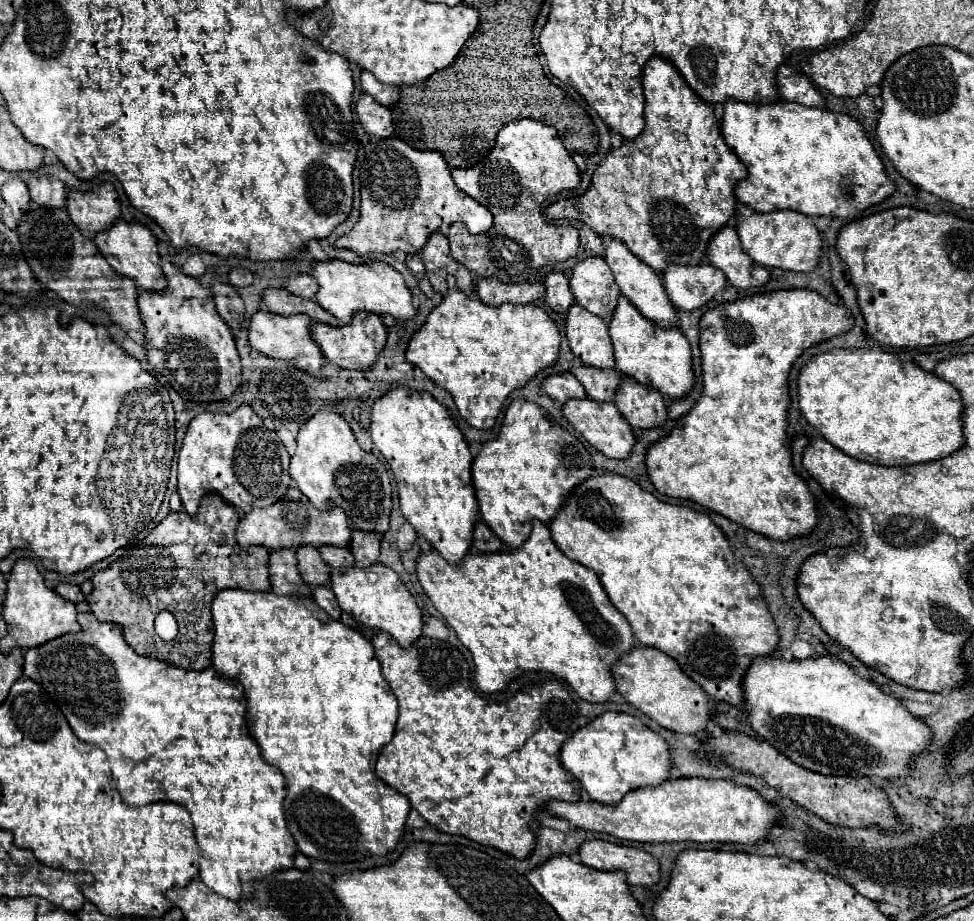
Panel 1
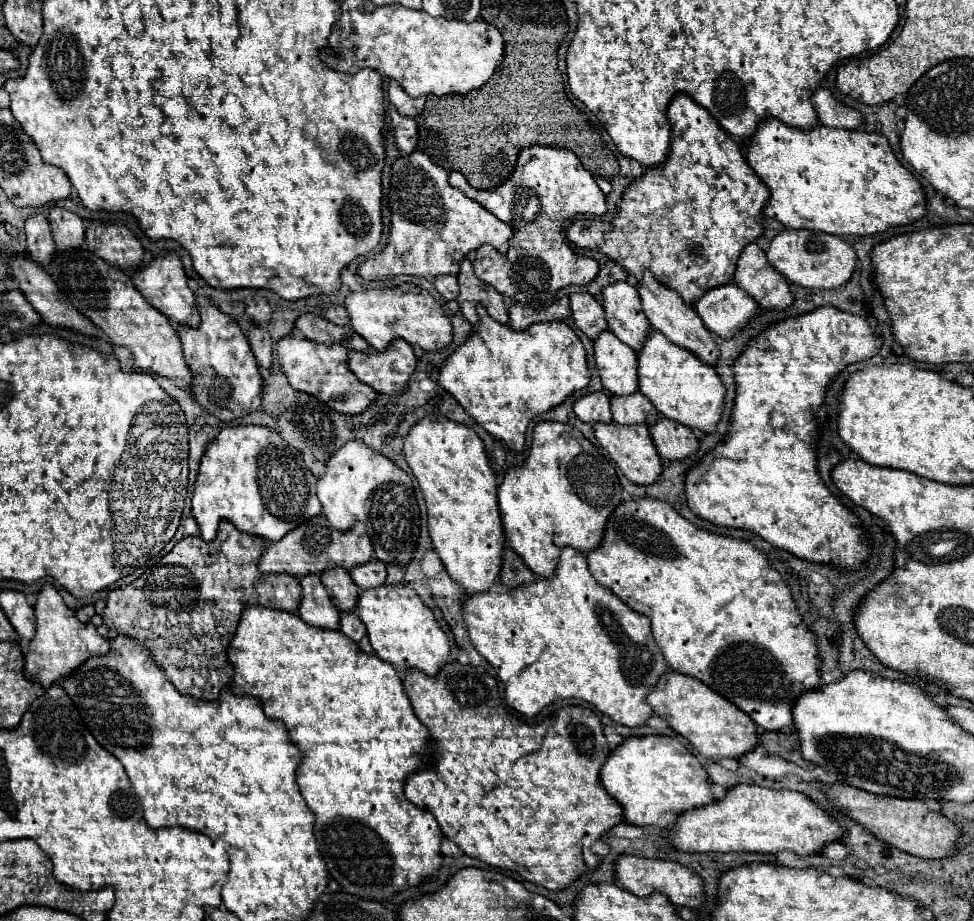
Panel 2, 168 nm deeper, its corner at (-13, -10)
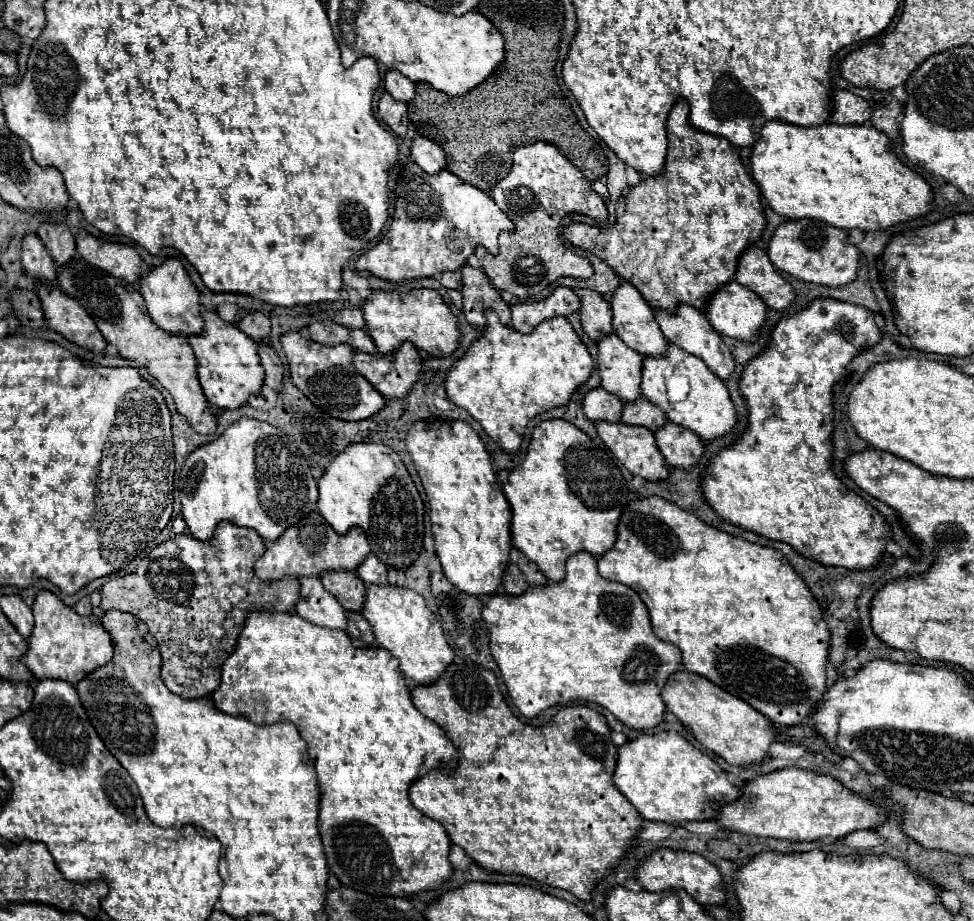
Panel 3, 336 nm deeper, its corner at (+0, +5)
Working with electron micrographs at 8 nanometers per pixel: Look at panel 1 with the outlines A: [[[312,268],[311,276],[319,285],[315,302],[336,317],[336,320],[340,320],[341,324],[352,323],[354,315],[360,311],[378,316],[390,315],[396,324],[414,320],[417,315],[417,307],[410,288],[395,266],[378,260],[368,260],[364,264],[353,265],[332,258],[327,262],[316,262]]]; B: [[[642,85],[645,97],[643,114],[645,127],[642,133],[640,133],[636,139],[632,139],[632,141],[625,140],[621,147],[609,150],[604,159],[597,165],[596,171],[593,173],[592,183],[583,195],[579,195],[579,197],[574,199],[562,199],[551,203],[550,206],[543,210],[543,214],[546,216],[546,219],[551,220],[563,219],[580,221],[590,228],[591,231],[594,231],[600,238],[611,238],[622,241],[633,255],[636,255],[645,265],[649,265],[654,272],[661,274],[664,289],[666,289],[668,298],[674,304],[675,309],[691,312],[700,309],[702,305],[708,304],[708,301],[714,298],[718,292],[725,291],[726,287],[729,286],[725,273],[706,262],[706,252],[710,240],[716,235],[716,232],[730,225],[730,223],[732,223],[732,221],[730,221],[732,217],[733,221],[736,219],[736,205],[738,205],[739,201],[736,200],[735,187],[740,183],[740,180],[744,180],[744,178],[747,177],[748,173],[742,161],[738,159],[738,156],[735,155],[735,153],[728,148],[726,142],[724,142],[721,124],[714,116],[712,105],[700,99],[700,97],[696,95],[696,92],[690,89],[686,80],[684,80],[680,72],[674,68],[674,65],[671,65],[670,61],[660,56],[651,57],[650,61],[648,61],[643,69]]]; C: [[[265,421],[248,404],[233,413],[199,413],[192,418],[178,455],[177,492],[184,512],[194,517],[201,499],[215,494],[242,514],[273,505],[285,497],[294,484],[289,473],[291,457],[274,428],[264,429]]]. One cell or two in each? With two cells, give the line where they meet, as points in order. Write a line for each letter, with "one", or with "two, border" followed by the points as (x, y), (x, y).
A: one
B: two, border (706, 262), (694, 265), (670, 263), (660, 273)
C: one

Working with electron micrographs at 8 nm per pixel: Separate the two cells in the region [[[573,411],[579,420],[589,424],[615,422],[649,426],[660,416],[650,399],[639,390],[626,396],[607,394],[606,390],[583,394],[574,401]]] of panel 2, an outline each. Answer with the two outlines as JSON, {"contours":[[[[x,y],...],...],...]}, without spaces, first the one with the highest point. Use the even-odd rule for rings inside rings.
{"contours":[[[[606,390],[580,396],[573,403],[575,416],[583,423],[611,423],[609,396]]],[[[639,390],[626,396],[613,394],[608,394],[608,396],[612,422],[622,425],[645,424],[649,426],[660,416],[653,403],[650,403],[650,399]]]]}

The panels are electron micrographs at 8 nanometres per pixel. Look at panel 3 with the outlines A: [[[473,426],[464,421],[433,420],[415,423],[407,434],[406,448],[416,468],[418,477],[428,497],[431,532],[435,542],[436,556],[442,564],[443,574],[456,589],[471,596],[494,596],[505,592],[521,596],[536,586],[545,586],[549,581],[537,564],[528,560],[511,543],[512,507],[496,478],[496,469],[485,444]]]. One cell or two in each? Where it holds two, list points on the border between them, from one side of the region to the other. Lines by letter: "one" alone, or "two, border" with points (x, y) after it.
A: two, border (512, 546), (509, 552), (506, 571), (502, 577), (503, 591)

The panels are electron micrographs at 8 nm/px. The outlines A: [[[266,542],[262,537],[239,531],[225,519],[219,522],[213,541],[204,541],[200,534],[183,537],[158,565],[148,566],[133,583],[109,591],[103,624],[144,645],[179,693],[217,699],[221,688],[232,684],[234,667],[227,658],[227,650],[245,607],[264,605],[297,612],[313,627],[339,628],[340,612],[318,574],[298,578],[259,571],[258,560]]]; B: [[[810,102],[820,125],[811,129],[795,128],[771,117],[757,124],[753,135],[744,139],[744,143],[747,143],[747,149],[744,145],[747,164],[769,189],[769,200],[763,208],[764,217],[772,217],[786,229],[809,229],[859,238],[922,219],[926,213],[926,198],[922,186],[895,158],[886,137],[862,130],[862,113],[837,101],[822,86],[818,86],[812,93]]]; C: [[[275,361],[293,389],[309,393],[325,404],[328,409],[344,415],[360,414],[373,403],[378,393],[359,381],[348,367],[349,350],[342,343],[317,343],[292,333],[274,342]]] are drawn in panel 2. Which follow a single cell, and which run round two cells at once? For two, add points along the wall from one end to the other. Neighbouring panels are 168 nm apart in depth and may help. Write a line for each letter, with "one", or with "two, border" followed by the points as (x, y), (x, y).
A: two, border (299, 578), (298, 583), (301, 594), (297, 602), (297, 611)
B: two, border (820, 124), (849, 129), (858, 127), (860, 129)
C: one

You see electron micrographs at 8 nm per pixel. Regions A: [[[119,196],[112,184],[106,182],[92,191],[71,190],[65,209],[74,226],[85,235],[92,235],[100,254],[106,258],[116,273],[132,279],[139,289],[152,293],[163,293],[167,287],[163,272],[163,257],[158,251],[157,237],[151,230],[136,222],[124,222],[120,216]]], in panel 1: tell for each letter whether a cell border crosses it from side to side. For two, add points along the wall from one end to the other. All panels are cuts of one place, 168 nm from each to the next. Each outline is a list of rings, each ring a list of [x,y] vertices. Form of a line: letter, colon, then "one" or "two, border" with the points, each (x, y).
A: two, border (120, 220), (106, 228), (92, 235)

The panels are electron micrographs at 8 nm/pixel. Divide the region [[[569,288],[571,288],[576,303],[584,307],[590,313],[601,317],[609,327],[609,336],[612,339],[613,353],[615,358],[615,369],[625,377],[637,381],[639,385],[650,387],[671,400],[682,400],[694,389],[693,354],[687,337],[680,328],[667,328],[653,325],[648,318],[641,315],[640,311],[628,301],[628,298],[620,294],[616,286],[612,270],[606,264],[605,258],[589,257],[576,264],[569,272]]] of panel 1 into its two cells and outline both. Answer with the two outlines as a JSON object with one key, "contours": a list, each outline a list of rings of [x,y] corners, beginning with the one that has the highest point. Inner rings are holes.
{"contours":[[[[605,258],[584,259],[568,276],[576,303],[605,322],[611,321],[621,294]]],[[[624,295],[617,300],[612,320],[607,325],[612,339],[615,369],[622,376],[658,391],[668,402],[685,399],[694,389],[692,349],[680,328],[663,329],[653,325]]]]}

